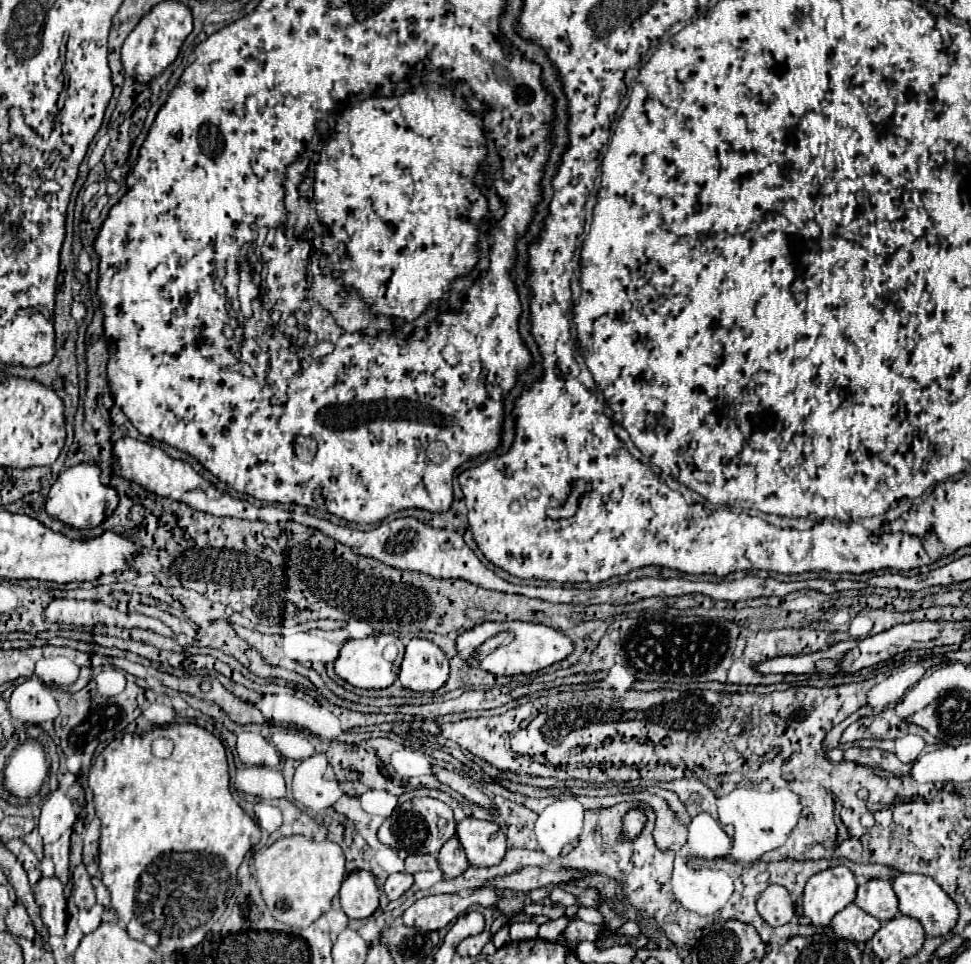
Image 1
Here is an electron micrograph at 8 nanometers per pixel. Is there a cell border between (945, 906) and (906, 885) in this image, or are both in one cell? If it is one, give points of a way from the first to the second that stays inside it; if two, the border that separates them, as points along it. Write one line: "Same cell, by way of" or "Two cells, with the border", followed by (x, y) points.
Same cell, by way of (923, 897)

